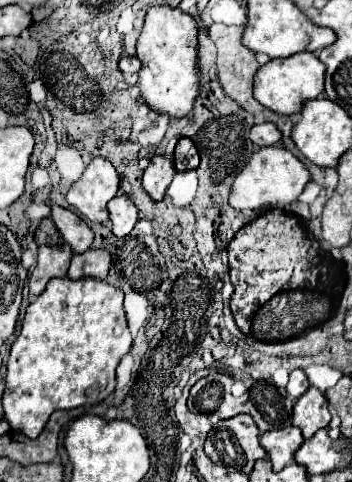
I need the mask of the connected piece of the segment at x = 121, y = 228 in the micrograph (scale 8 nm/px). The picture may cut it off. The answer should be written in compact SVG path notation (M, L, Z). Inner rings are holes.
M125 194L115 196L109 202L109 216L111 216L111 222L113 222L113 234L117 238L125 238L139 220L135 204Z

